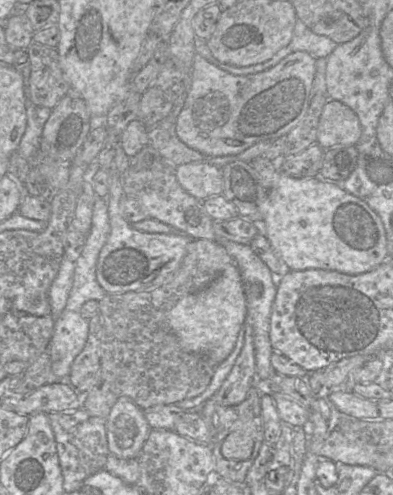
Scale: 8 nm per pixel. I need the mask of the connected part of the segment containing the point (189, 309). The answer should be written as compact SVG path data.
M233 263L204 289L180 299L171 309L168 323L185 351L204 355L218 365L233 351L246 316L243 280Z

